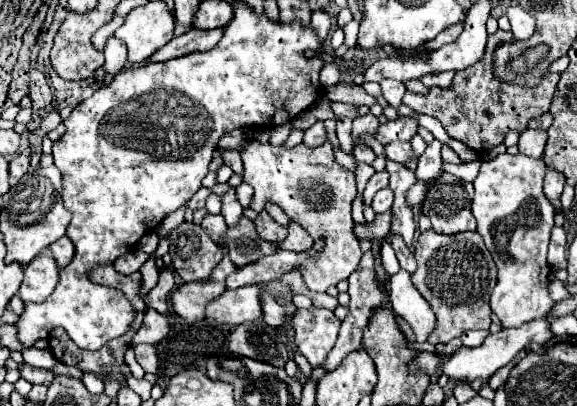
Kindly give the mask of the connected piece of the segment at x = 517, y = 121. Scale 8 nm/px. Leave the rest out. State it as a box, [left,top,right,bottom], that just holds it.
[403,30,559,152]

